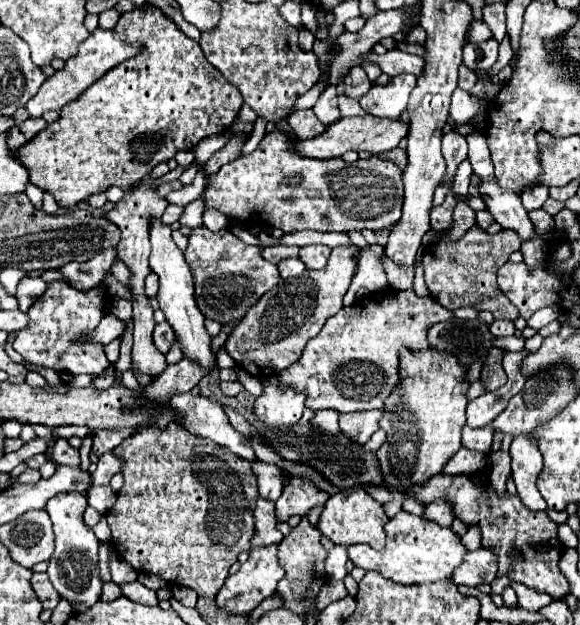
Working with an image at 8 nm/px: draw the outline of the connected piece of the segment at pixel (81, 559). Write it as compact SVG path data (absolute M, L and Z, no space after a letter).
M65 492L61 496L55 496L47 502L45 510L51 516L53 530L55 530L55 552L49 560L47 576L61 598L65 598L71 604L85 604L93 606L101 596L101 576L97 566L97 552L99 552L99 540L93 534L93 530L83 522L83 512L87 508L87 498L79 492Z

